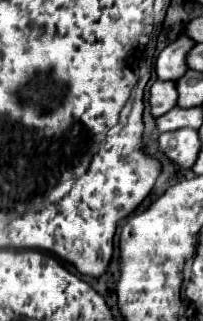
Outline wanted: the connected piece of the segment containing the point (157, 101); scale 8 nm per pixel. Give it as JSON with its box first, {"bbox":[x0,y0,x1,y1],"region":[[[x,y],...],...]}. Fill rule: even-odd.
{"bbox":[149,82,177,118],"region":[[[153,82],[149,90],[149,104],[151,104],[151,116],[159,118],[161,114],[169,112],[177,104],[177,90],[173,88],[175,82]]]}

